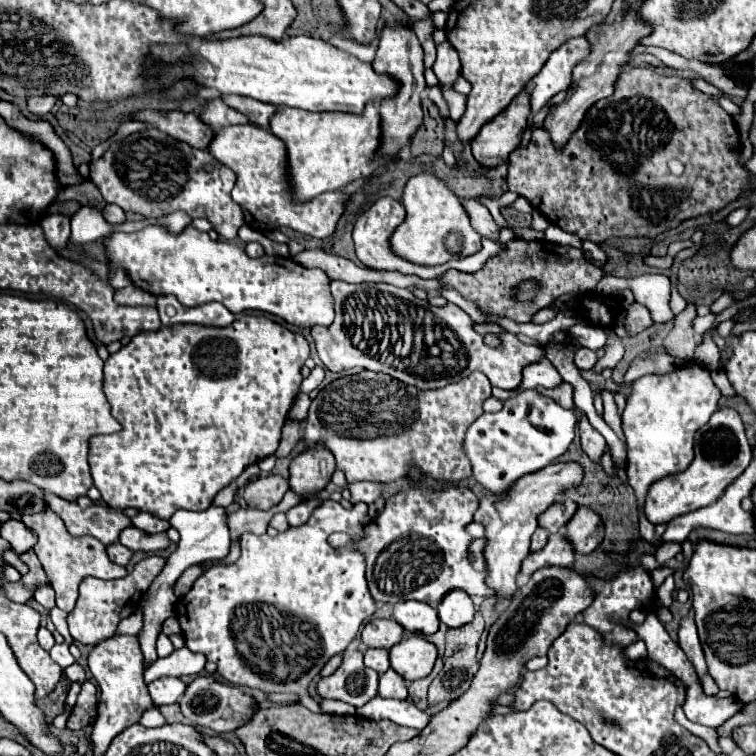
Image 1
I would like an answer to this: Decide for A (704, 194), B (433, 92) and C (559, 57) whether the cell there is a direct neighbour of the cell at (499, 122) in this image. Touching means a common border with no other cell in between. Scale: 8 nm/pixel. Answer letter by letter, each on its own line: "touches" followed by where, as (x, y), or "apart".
A: touches (511, 153)
B: apart
C: touches (529, 101)

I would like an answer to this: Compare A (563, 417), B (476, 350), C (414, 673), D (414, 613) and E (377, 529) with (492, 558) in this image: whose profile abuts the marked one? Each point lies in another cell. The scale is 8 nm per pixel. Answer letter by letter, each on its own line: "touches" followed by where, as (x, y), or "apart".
A: touches (521, 477)
B: apart
C: apart
D: apart
E: touches (487, 584)

